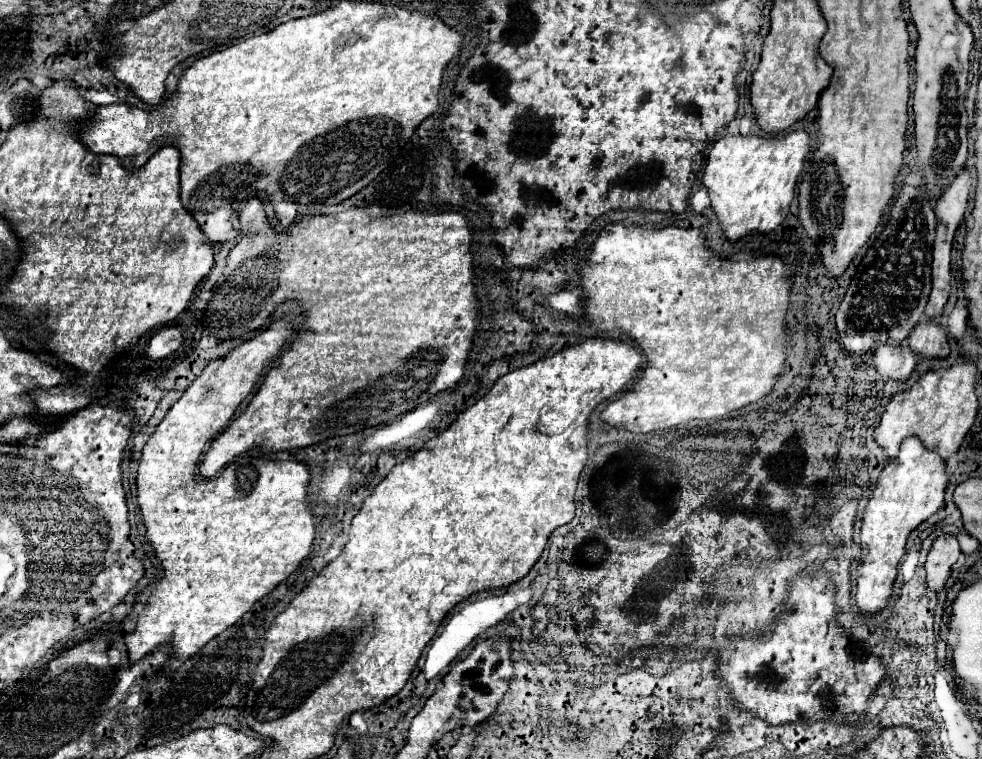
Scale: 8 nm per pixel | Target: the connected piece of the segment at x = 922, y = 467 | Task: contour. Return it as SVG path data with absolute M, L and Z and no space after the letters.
M908 436L900 444L900 452L890 460L868 500L862 514L862 566L858 566L858 592L856 604L864 614L880 612L888 596L892 594L892 584L896 578L898 562L904 556L904 546L908 534L924 520L928 520L944 502L944 490L948 486L946 462L932 450L928 450L920 438Z

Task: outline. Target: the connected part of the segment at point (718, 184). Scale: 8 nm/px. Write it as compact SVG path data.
M804 128L784 138L736 134L714 142L706 158L702 184L710 192L712 208L722 222L726 238L738 240L750 232L770 232L784 222L808 152L810 136Z

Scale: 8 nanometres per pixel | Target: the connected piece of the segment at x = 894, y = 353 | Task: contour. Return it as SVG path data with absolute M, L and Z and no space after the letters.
M880 344L874 356L874 366L878 368L884 380L908 380L916 362L918 354L906 344Z

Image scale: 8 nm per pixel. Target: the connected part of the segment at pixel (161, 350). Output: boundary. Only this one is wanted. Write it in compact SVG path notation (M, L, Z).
M166 326L150 338L146 354L152 360L160 360L160 358L166 358L168 354L172 354L180 344L182 344L180 330L176 326Z

